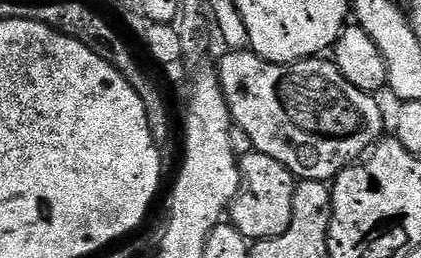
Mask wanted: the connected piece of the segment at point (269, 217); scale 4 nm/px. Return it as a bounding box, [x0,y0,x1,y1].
[231,154,298,240]

